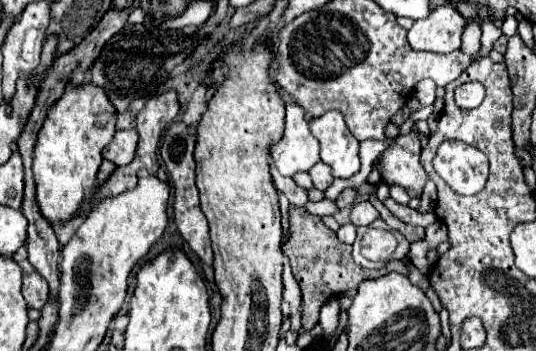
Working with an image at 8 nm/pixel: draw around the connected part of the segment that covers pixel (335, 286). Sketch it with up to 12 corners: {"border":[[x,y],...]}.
{"border":[[290,206],[284,254],[302,288],[302,330],[366,278],[408,274],[366,270],[320,216]]}

